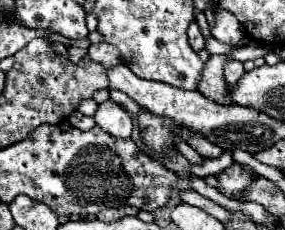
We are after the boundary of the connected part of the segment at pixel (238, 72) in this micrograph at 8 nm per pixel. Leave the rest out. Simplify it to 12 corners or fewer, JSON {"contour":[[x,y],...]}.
{"contour":[[230,60],[224,68],[228,86],[236,88],[244,76],[242,62]]}

